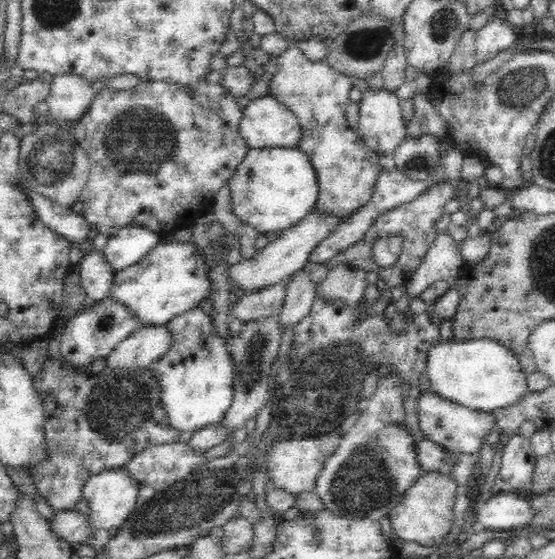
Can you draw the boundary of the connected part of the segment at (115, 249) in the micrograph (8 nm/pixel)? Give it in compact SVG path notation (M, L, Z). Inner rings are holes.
M127 227L109 236L102 255L115 272L140 261L158 243L157 234L140 227Z

